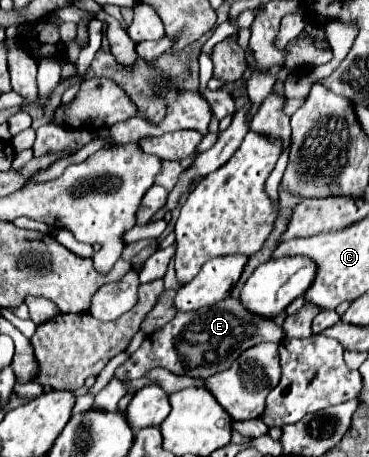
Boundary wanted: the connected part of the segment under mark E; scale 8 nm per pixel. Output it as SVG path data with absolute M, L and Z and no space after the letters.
M225 298L213 306L177 314L171 322L167 322L159 332L147 336L137 352L129 356L127 362L123 362L115 370L115 378L127 382L141 378L147 370L163 366L171 370L173 374L185 374L193 378L207 378L215 372L225 370L231 366L231 362L247 348L259 344L259 342L281 342L283 330L273 320L255 316L247 312L237 298Z

